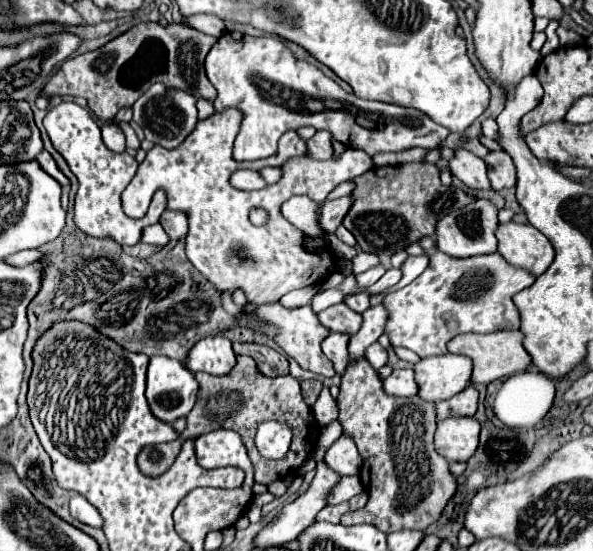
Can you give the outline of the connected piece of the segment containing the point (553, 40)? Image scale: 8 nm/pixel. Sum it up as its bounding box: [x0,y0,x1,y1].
[540,20,560,57]

